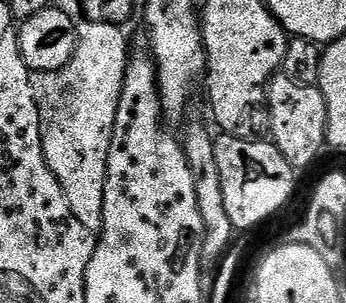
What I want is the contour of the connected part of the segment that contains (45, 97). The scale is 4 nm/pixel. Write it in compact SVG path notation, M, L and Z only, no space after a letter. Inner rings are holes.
M84 21L79 24L76 52L67 67L60 71L50 71L38 83L38 102L40 105L40 121L44 137L44 156L48 168L54 173L58 185L62 185L62 193L66 193L66 201L70 201L70 209L74 209L74 217L96 233L102 221L102 197L106 173L106 157L112 136L114 113L120 90L124 84L124 73L128 68L130 52L124 37L123 26L115 23L94 23Z

